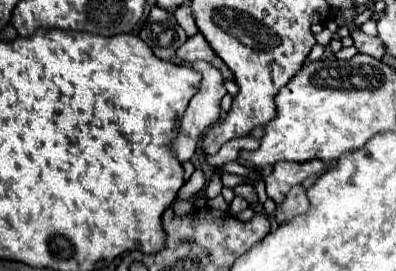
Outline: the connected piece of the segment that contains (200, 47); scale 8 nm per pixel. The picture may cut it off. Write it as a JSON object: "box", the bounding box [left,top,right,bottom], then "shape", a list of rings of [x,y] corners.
{"box":[178,33,232,79],"shape":[[[196,33],[194,37],[190,37],[180,49],[178,49],[178,57],[184,59],[188,65],[194,61],[206,61],[212,63],[216,69],[220,69],[220,73],[224,75],[224,79],[232,79],[232,71],[224,65],[224,61],[212,51],[212,47],[208,45],[208,41],[204,39],[202,33]]]}

